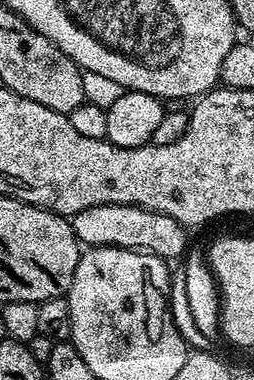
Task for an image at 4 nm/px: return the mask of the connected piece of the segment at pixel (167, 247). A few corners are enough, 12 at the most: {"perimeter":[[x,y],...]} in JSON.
{"perimeter":[[129,204],[70,215],[84,247],[188,253],[173,216]]}

